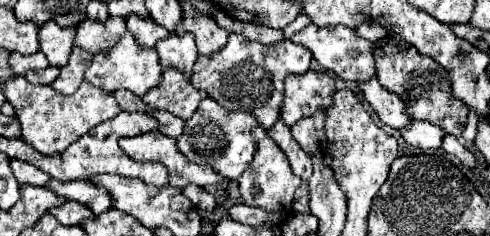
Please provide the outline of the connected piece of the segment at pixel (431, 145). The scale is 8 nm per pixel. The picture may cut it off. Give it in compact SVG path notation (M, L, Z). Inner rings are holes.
M414 120L408 128L400 128L400 134L408 144L424 150L438 150L444 140L444 132L438 126L420 120Z

